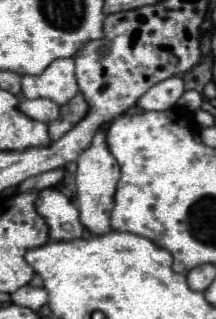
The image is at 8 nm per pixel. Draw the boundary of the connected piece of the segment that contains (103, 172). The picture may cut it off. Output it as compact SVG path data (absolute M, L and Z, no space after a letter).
M105 123L105 125L99 127L99 131L95 133L91 145L79 155L79 159L77 159L77 173L75 173L79 217L81 217L81 223L83 223L93 235L109 233L109 231L111 231L109 217L111 217L113 197L115 197L117 181L119 181L119 165L117 165L115 157L111 155L111 151L107 149L107 143L105 143L105 133L107 133L107 131L109 131L109 123Z

